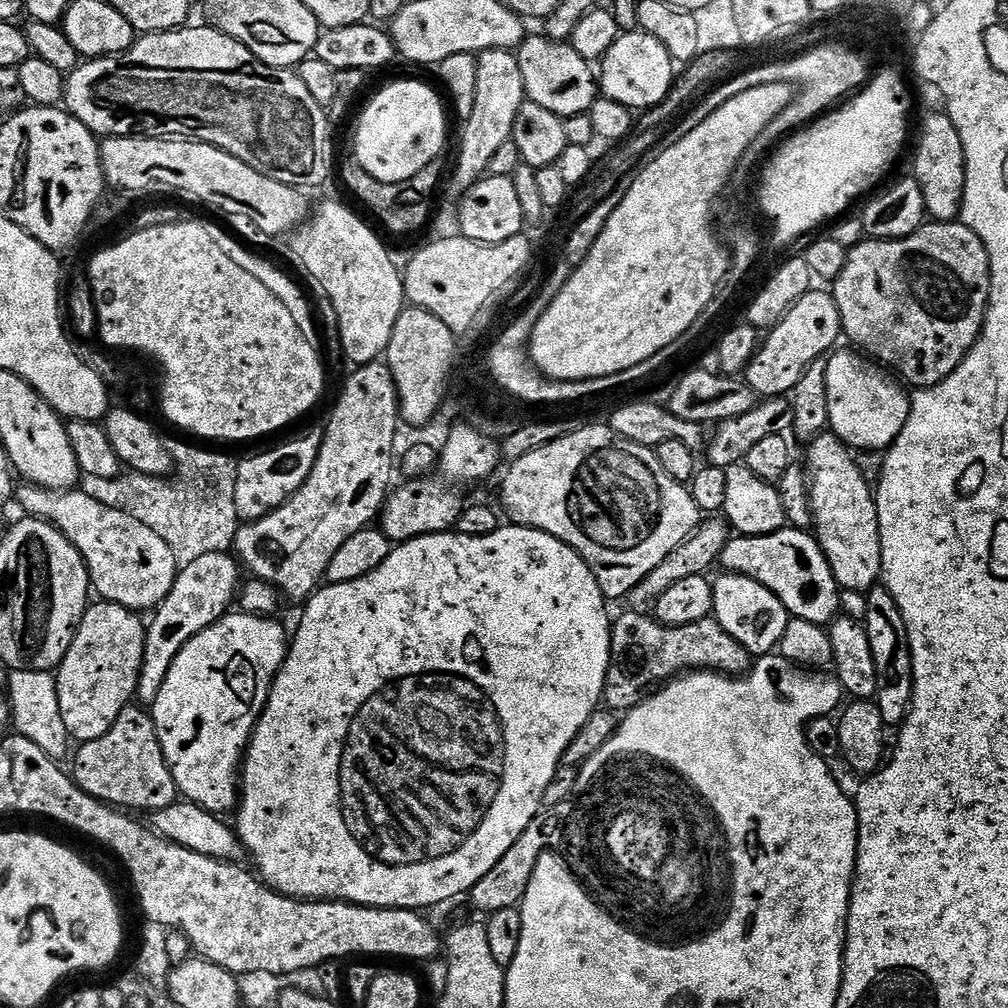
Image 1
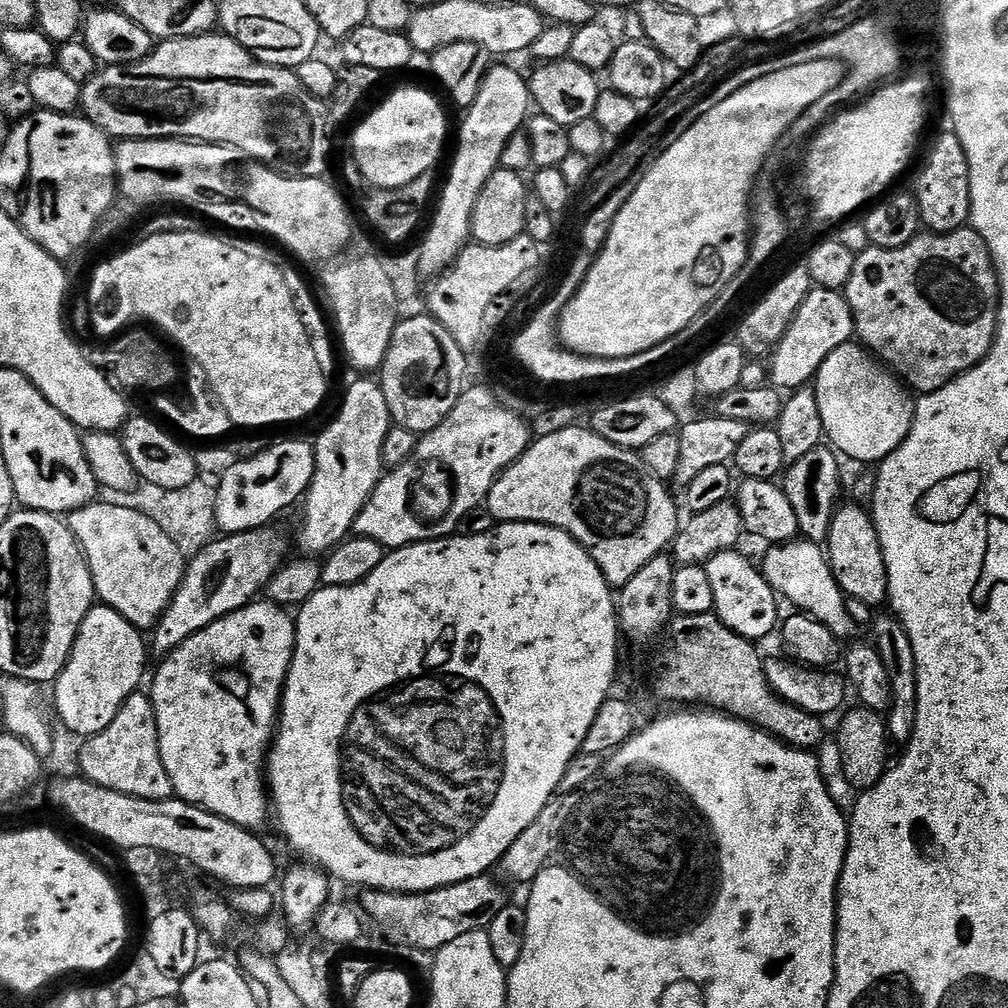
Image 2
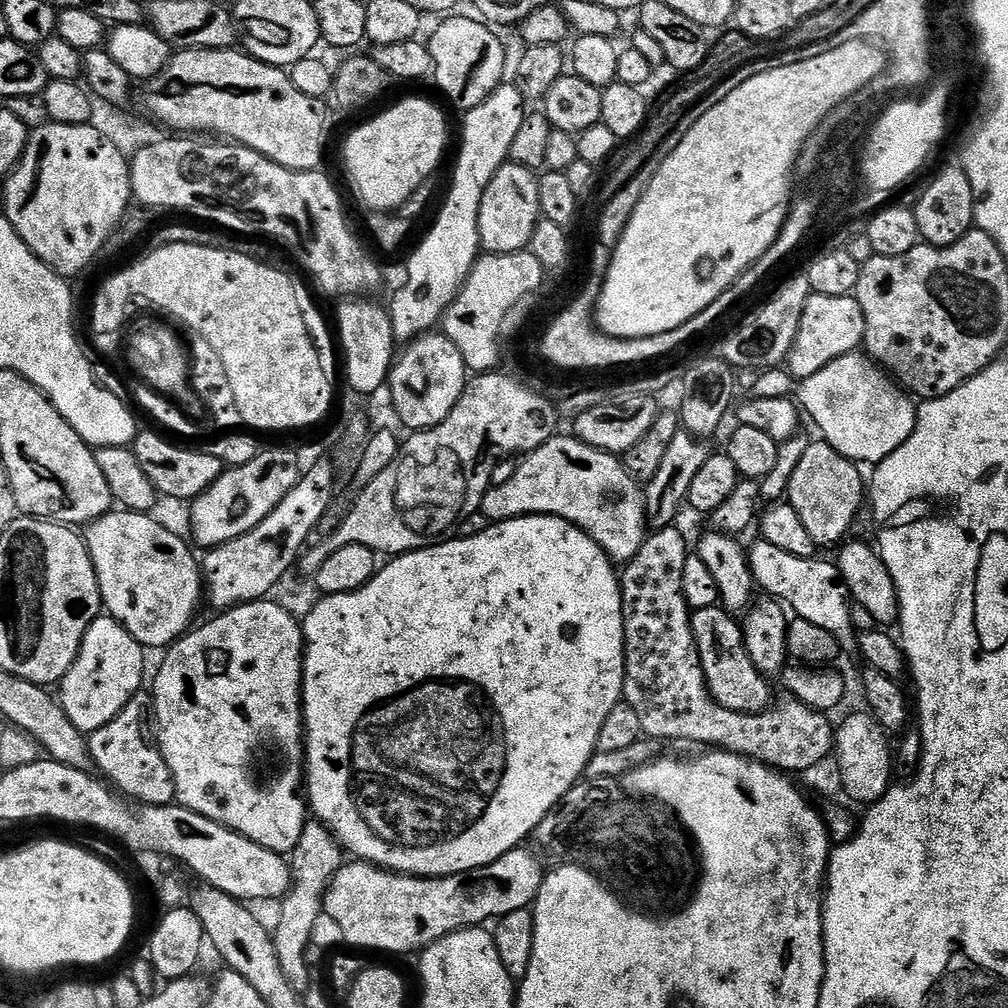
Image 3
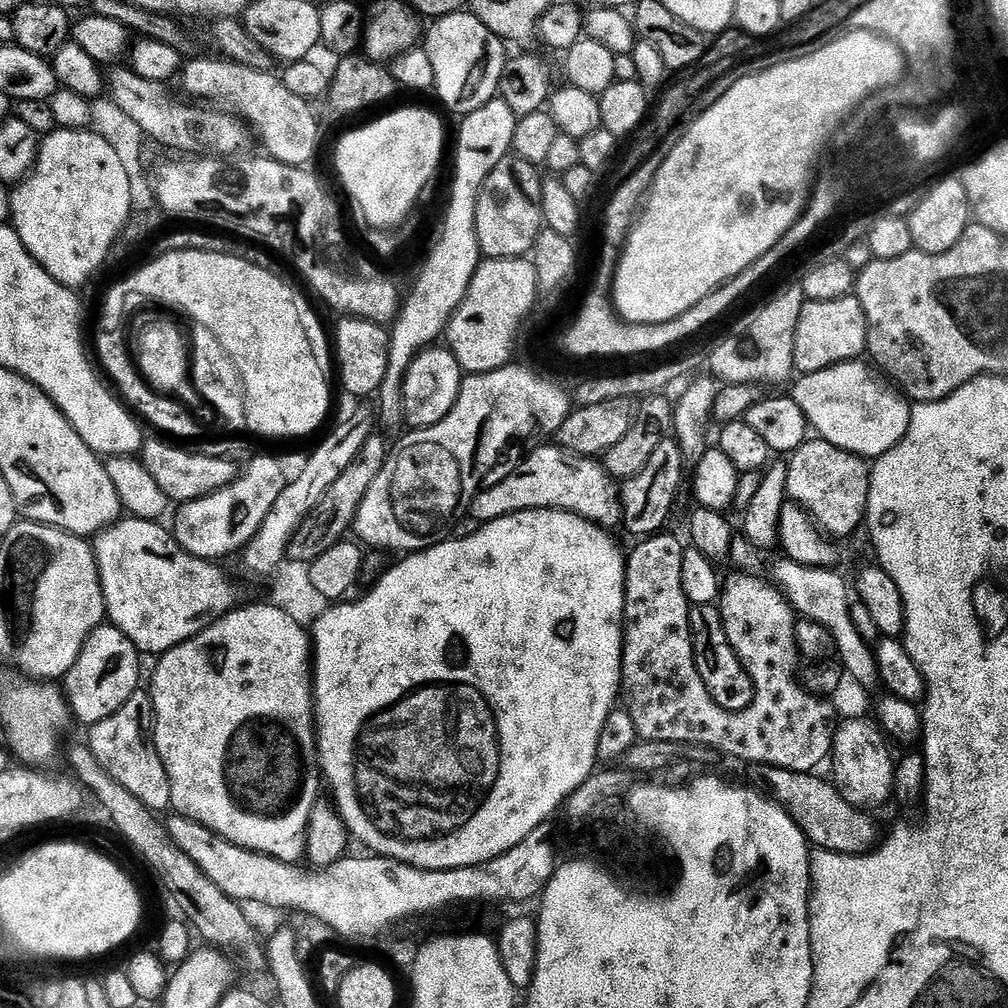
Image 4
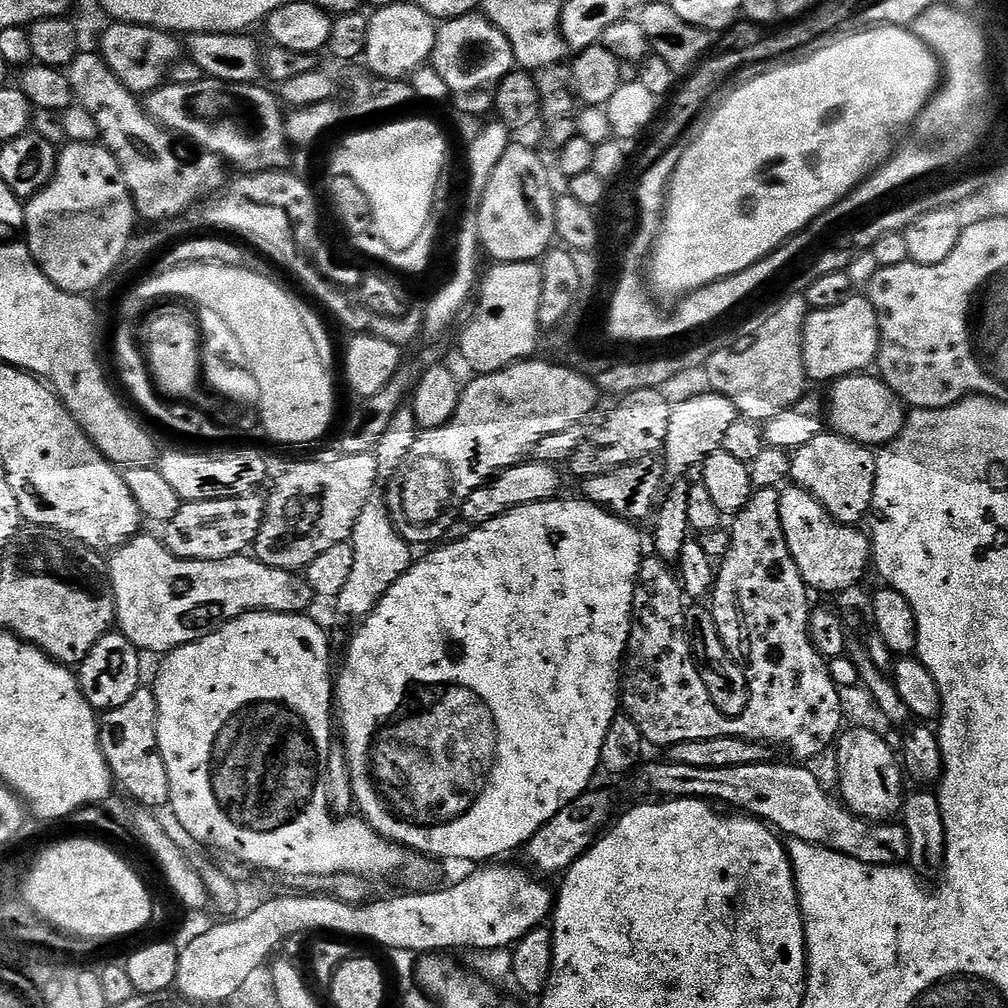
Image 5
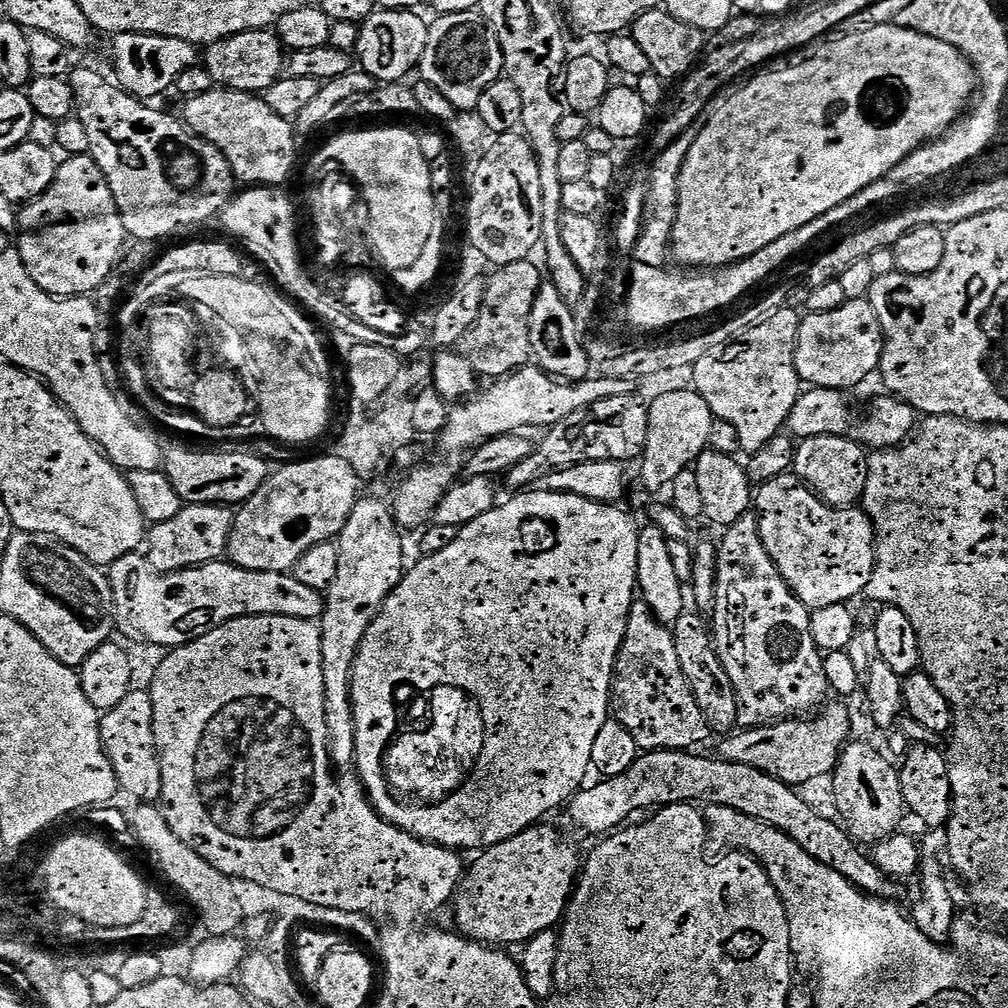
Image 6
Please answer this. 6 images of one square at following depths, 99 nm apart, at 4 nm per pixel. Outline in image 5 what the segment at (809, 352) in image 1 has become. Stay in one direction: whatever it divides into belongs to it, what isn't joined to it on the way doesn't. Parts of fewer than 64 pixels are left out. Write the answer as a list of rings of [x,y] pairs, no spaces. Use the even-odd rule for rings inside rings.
[[[852,294],[848,300],[832,309],[809,311],[804,323],[802,358],[804,372],[809,381],[835,382],[844,376],[867,373],[877,363],[880,355],[880,327],[878,314],[867,295]]]

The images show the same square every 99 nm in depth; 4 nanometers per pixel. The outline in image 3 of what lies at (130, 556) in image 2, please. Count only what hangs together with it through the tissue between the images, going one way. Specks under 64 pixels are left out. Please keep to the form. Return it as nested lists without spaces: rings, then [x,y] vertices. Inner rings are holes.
[[[113,510],[87,525],[83,538],[94,562],[100,599],[107,615],[113,616],[145,649],[167,649],[193,627],[192,619],[200,608],[200,600],[202,604],[202,568],[197,557],[196,560],[192,557],[185,537],[162,530],[149,513]]]

